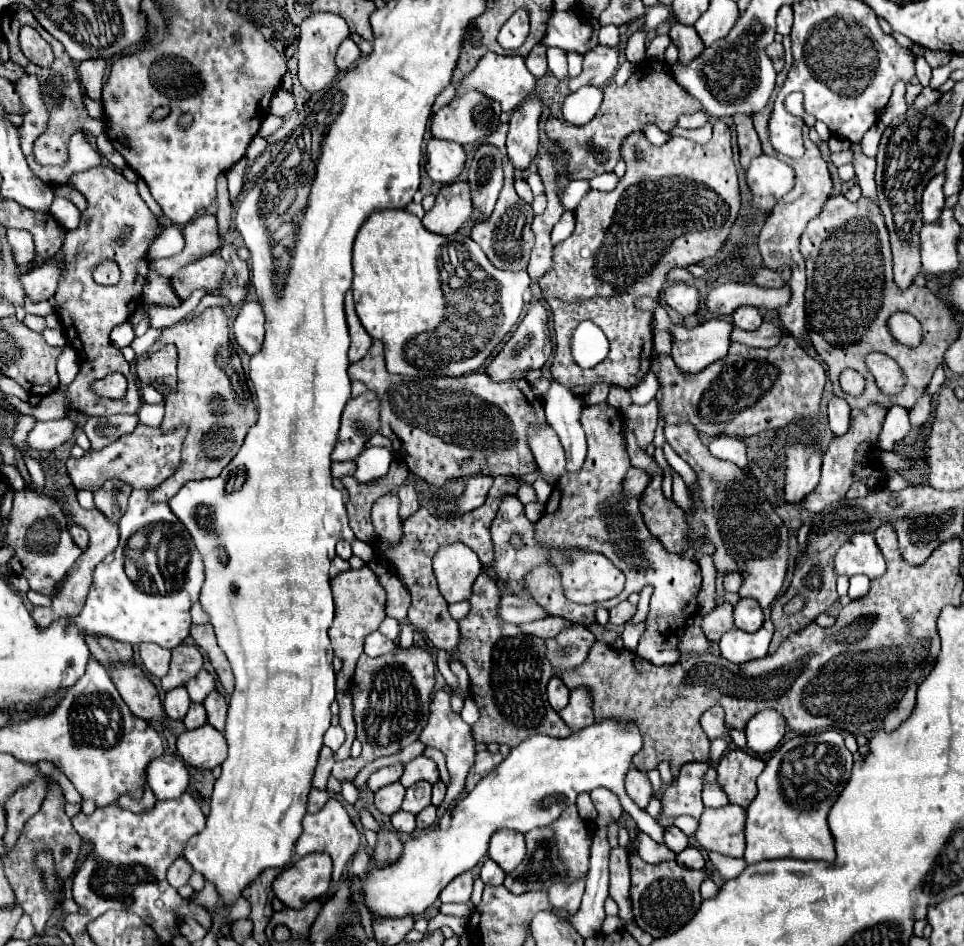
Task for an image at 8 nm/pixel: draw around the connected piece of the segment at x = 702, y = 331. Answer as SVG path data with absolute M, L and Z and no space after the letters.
M642 300L640 306L643 310L654 310L654 324L658 330L668 330L672 334L672 358L676 362L676 366L682 372L698 372L702 368L706 368L708 364L724 358L728 354L728 346L730 346L730 334L732 334L732 322L726 322L724 318L714 318L708 322L698 324L696 328L686 328L686 326L676 326L672 324L672 320L668 318L666 310L652 302L652 300Z

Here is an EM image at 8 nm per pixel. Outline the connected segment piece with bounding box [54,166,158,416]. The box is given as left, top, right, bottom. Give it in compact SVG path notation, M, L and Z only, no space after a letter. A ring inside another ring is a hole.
M108 166L90 168L86 172L70 176L70 186L74 186L78 192L82 192L88 200L88 210L82 214L82 220L74 232L68 232L64 238L64 244L60 248L60 262L62 262L62 276L58 282L58 290L54 294L54 310L60 316L62 330L66 334L66 340L72 348L78 348L80 352L80 372L68 384L66 398L68 408L78 410L86 416L112 416L112 414L136 414L142 396L140 388L136 384L136 376L130 368L130 364L124 360L122 350L112 346L110 332L114 326L126 322L132 314L132 306L140 302L144 278L146 278L146 250L150 248L150 240L154 238L154 226L158 226L158 220L148 210L146 202L138 194L136 184L128 182L118 170ZM124 226L130 226L132 232L128 240L122 244L116 240ZM102 258L112 258L118 262L122 270L122 278L118 286L98 286L92 278L92 270ZM110 372L122 372L128 378L128 392L122 400L102 398L96 396L90 390L90 384L94 380L104 378Z

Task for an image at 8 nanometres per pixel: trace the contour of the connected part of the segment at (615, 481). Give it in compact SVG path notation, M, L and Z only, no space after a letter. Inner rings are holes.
M602 404L584 406L580 422L588 440L588 456L578 474L572 474L570 480L560 480L554 486L554 492L546 504L542 518L538 520L536 536L548 546L560 548L584 548L598 550L612 560L616 568L626 574L624 590L605 602L591 605L580 605L570 602L562 590L559 573L554 566L539 566L526 576L528 590L532 598L548 614L560 616L572 622L582 622L584 626L596 624L595 614L598 607L612 608L626 600L632 592L640 592L646 584L654 586L650 612L646 618L646 630L638 642L636 654L656 666L676 664L680 660L680 642L684 636L686 620L692 614L698 614L696 596L702 586L702 572L696 560L684 558L682 554L668 552L642 522L642 512L638 510L638 500L642 496L626 496L624 502L624 476L632 468L626 454L623 420L613 408L604 408Z

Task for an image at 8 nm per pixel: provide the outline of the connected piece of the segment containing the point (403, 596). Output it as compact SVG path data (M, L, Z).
M384 574L378 576L380 584L384 586L388 598L386 598L386 614L390 618L396 618L398 622L406 622L406 612L410 606L410 590L406 590L406 586L400 582L400 578L392 576L392 574Z

